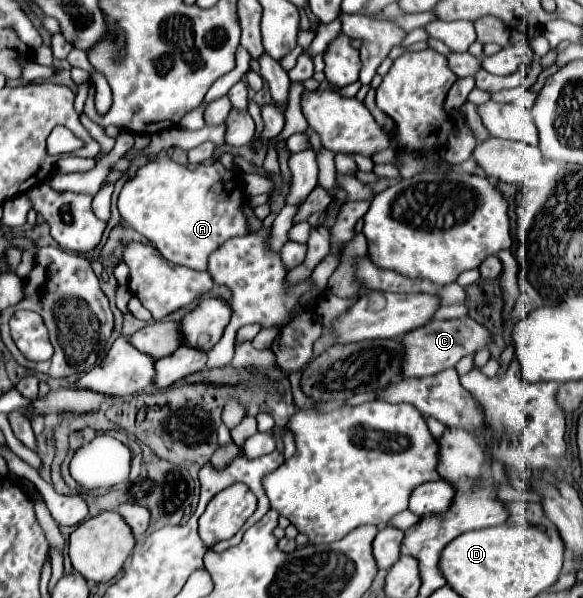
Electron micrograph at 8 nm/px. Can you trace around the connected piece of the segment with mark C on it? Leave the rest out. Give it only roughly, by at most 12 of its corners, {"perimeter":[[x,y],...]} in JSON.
{"perimeter":[[470,317],[404,335],[402,377],[436,375],[490,341]]}

